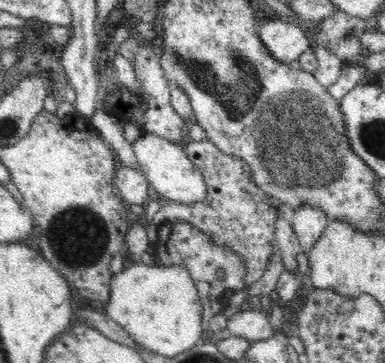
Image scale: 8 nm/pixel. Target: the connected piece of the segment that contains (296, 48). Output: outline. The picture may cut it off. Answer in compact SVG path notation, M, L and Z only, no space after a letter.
M291 20L261 23L258 37L272 57L287 65L298 60L300 54L314 45L304 25Z

